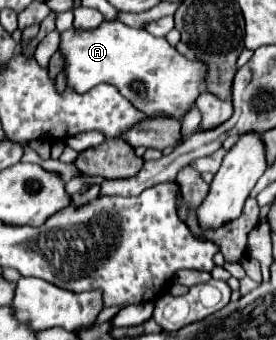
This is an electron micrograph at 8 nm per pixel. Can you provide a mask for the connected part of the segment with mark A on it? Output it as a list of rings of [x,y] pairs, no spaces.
[[[103,21],[95,29],[71,27],[67,31],[61,31],[59,53],[63,57],[63,75],[65,75],[69,89],[87,93],[91,87],[95,87],[99,83],[111,83],[119,89],[119,93],[125,99],[129,99],[137,109],[141,109],[149,115],[167,113],[173,119],[181,119],[187,113],[187,109],[195,103],[199,93],[203,91],[205,63],[189,61],[175,47],[171,47],[165,39],[157,39],[157,37],[149,35],[149,31],[129,27],[121,21]]]

